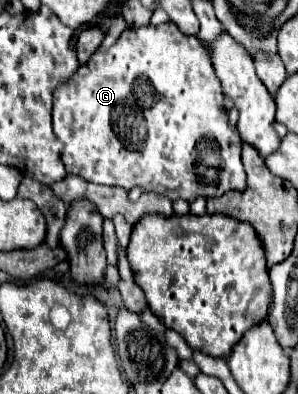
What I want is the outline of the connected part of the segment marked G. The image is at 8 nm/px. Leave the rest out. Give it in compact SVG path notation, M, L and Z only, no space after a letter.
M166 22L160 26L148 24L142 28L126 28L112 48L108 48L108 50L98 48L84 66L80 66L68 80L64 80L54 90L54 112L52 112L52 116L54 116L54 134L56 134L56 140L60 144L60 156L62 156L62 162L66 166L66 172L80 176L88 182L104 184L104 186L120 186L126 190L138 186L138 188L142 188L142 192L156 192L156 194L170 198L172 202L178 198L194 202L200 196L204 196L204 198L222 196L230 190L242 192L246 188L246 172L244 172L244 166L240 160L242 138L240 138L236 126L230 126L230 122L228 122L222 86L220 86L220 80L212 68L210 52L196 36L182 34L174 22Z

